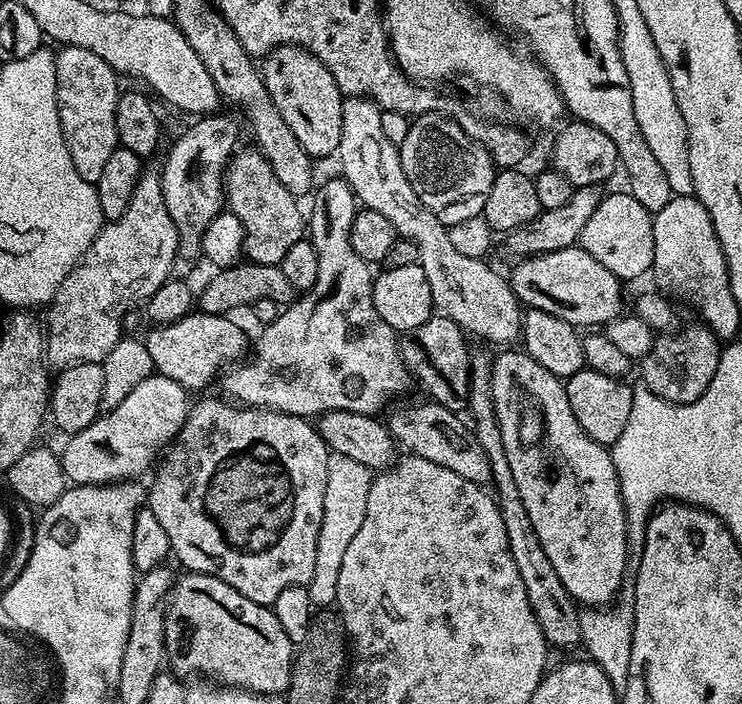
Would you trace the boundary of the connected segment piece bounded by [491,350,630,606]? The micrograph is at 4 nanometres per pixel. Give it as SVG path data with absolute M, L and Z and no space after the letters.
M500 350L497 356L491 357L492 361L492 401L494 402L494 410L496 411L496 421L502 430L502 446L506 446L506 462L510 462L510 471L514 473L514 486L518 486L518 494L522 498L522 506L526 506L526 514L530 518L530 526L534 528L534 534L538 536L538 542L542 544L542 550L546 552L546 558L550 558L550 566L554 566L554 574L558 574L558 578L562 580L562 586L566 588L569 595L580 606L607 606L617 599L618 593L625 583L624 570L628 566L628 551L630 545L628 542L628 523L626 522L626 514L624 513L624 503L622 502L622 494L620 493L620 483L618 482L618 474L614 470L614 462L612 461L612 453L607 447L598 442L594 442L594 438L587 436L582 430L582 426L578 426L578 418L574 418L574 410L570 410L570 402L566 398L566 390L564 389L564 380L561 377L550 374L550 370L542 370L542 366L538 366L538 362L534 362L534 358L530 358L527 352L517 350L517 352L504 352L508 350Z

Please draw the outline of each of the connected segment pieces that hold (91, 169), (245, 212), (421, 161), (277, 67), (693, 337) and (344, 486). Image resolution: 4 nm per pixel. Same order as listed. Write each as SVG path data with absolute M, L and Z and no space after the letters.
M64 46L56 52L56 101L60 104L62 134L66 138L74 170L94 185L98 178L102 178L102 170L110 154L114 154L120 143L118 126L114 122L118 95L116 80L118 73L90 50Z
M259 150L251 151L237 151L226 165L226 204L228 200L227 207L236 215L238 222L242 222L244 227L245 257L253 264L279 266L282 258L286 258L290 246L294 246L294 242L305 239L306 216L305 213L300 213L300 208L296 205L299 204L297 197L292 196L290 190L286 190L286 186L282 186L282 182L278 182L270 162L266 162L266 158Z
M424 112L409 123L406 142L398 146L402 170L406 170L414 194L445 226L466 222L466 218L483 213L484 199L490 194L498 171L492 155L481 144L468 142L463 148L452 141L452 132L454 125L449 117L439 112Z
M279 44L263 57L259 69L266 90L270 90L270 98L274 98L274 106L278 106L278 114L282 114L294 138L298 138L302 150L313 158L328 156L331 152L333 155L340 147L342 106L346 99L338 90L338 82L334 82L334 74L314 54L296 44Z
M695 323L689 328L681 327L679 330L657 335L653 339L652 348L638 364L642 383L651 392L658 394L658 398L671 404L693 404L698 398L702 398L706 386L710 386L720 365L722 341L703 323Z
M337 456L328 457L326 470L326 494L322 510L322 526L318 530L318 550L314 562L314 574L306 585L313 605L335 605L338 590L338 570L342 570L342 557L346 554L354 534L358 534L362 526L362 518L366 518L366 498L370 498L373 469L362 466L362 462L354 462L354 458Z

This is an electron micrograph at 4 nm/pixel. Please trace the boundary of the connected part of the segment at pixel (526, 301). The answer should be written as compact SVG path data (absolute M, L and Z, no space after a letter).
M573 246L548 254L526 256L513 264L516 265L512 268L510 283L521 305L546 310L546 314L554 314L554 318L562 318L562 322L577 329L607 326L625 311L621 280L610 274L610 270L584 248Z

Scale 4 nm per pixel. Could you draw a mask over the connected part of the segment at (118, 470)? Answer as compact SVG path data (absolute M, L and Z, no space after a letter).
M157 372L138 382L126 394L125 401L67 439L69 442L60 454L65 477L75 485L102 485L140 477L185 424L190 407L188 396L180 383Z

